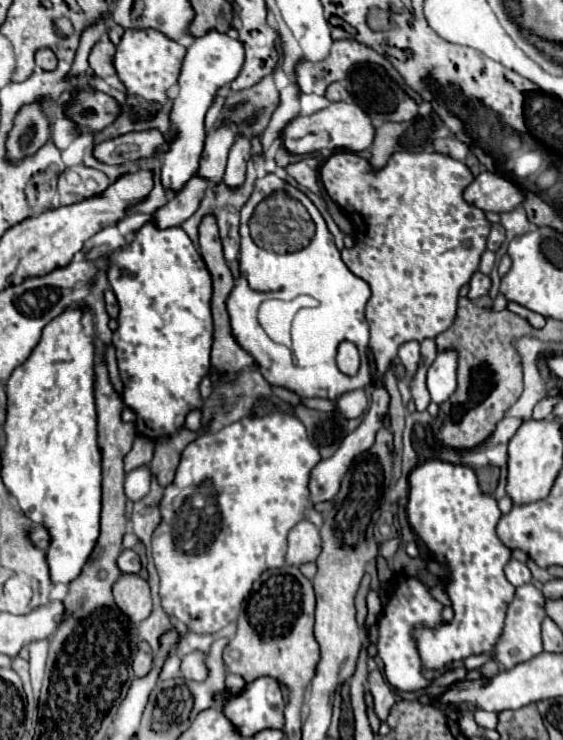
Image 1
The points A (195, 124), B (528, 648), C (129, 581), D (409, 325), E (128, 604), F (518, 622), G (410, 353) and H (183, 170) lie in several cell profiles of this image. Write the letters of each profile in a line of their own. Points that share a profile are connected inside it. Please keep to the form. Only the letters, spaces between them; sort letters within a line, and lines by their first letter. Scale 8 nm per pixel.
A H
B F
C E
D
G

